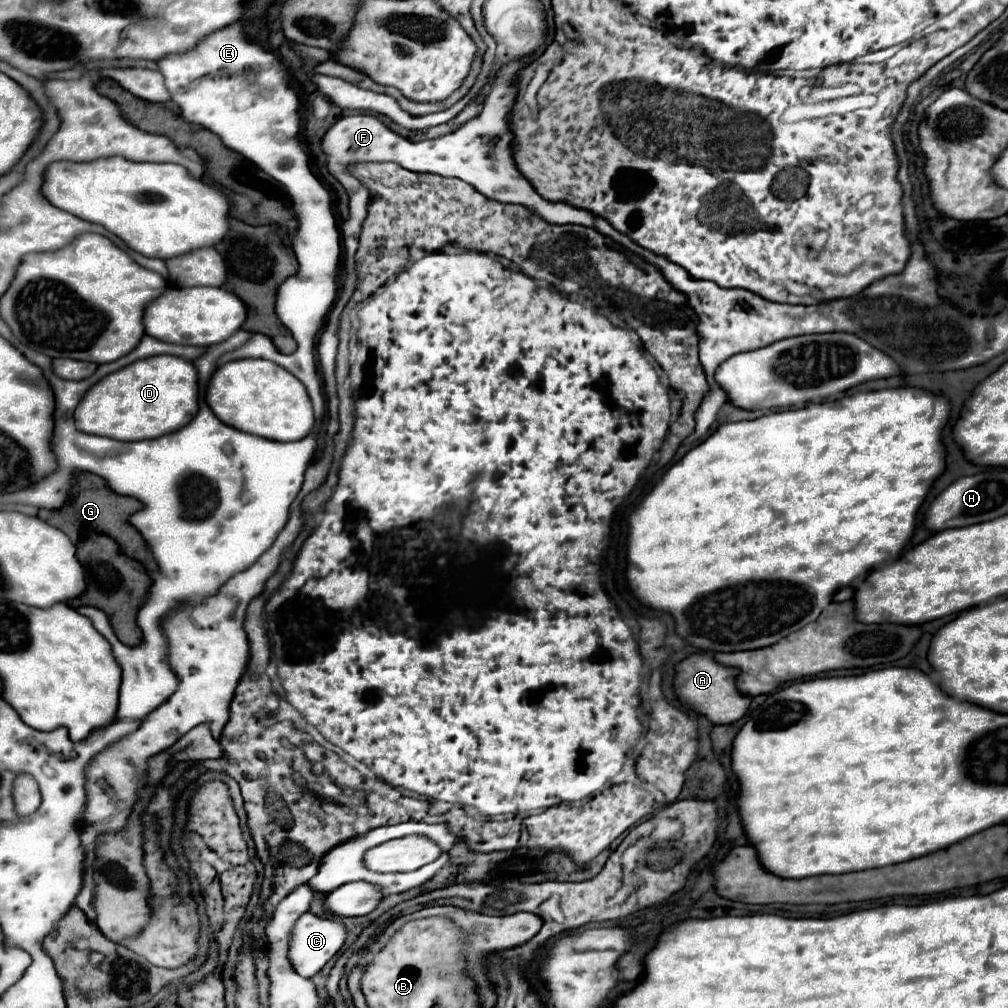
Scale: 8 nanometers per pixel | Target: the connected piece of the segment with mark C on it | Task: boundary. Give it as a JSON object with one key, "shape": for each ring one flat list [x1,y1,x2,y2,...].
{"shape":[[305,912,293,926,289,940,289,962,297,974,315,976,345,942,345,928,333,918]]}

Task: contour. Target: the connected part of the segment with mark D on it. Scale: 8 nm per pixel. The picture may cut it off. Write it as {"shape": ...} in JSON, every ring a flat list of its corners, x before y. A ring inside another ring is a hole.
{"shape":[[151,356,137,360,91,386,75,408,75,426,85,434,133,442,159,438,189,424,197,414,197,372,179,356]]}

